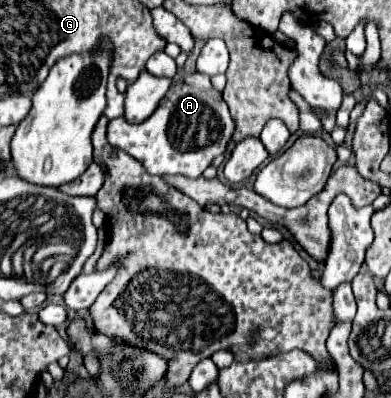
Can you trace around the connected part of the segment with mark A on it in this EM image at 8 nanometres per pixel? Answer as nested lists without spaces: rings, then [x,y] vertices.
[[[194,71],[180,83],[174,83],[160,101],[158,109],[142,123],[128,123],[124,117],[108,123],[106,139],[112,147],[126,151],[142,163],[150,175],[184,175],[200,177],[214,157],[222,155],[234,133],[234,119],[222,93],[212,87],[210,77]]]

